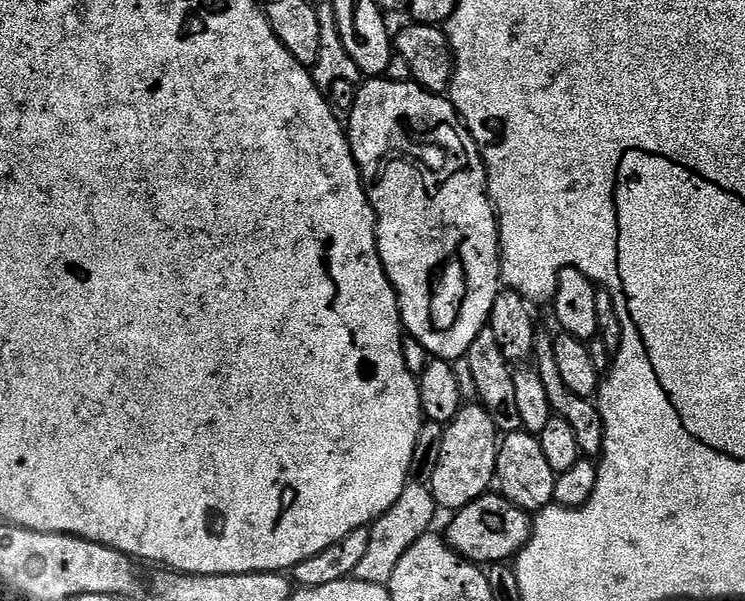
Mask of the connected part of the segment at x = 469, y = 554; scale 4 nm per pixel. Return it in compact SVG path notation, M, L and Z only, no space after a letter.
M499 494L479 496L470 506L460 509L451 517L446 539L463 560L477 566L503 564L519 556L532 537L533 517Z

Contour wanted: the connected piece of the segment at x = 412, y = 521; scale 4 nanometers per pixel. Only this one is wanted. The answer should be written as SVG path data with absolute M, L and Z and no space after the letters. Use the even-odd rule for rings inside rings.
M410 482L405 485L398 501L385 514L375 521L370 532L369 549L362 558L361 565L356 569L354 578L374 585L387 585L394 574L394 568L401 561L402 556L421 537L429 533L429 528L438 515L436 500L427 485Z

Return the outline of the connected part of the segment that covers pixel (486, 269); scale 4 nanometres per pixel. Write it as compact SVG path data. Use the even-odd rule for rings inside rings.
M368 78L356 89L356 104L346 116L348 144L360 168L360 181L364 183L364 193L368 195L370 206L376 215L376 245L382 266L388 275L388 281L396 292L400 307L400 323L405 333L422 342L429 357L438 360L456 361L467 357L474 338L484 328L489 327L494 298L502 291L500 279L500 222L491 196L488 195L488 175L484 169L484 159L480 156L474 138L456 112L451 100L443 95L428 92L415 82L394 82L387 78Z

